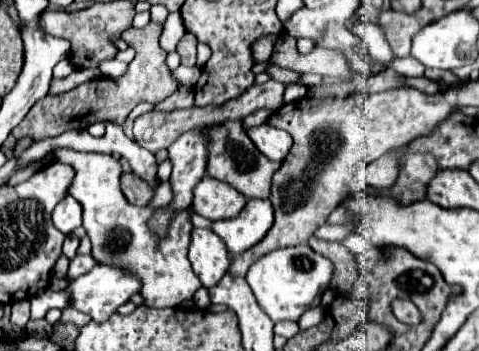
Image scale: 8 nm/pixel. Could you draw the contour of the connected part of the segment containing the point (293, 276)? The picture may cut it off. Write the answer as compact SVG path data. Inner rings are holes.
M308 245L274 249L262 255L256 261L256 265L252 265L246 273L246 281L254 291L258 305L274 323L284 319L298 321L308 307L316 307L320 303L320 295L328 289L330 277L332 277L332 263L326 257L314 253ZM278 251L280 251L280 265L278 265Z

